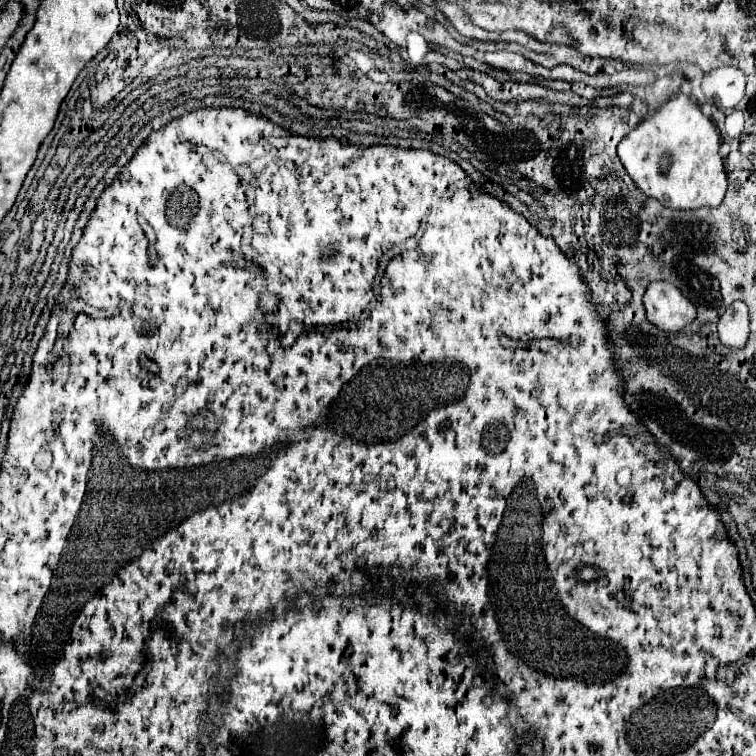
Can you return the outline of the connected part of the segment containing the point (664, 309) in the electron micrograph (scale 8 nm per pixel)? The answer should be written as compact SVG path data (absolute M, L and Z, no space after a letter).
M652 281L644 293L648 321L664 331L678 331L694 321L696 309L688 297L668 281Z

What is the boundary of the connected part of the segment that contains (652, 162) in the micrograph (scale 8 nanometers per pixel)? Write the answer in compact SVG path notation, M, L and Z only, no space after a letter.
M684 93L674 95L668 99L654 115L648 115L640 121L620 143L618 143L618 157L636 183L638 189L644 191L646 197L658 199L664 207L672 209L700 209L700 207L718 207L724 199L728 181L724 159L720 155L720 131L716 125L702 115L700 107L692 103L692 99Z

